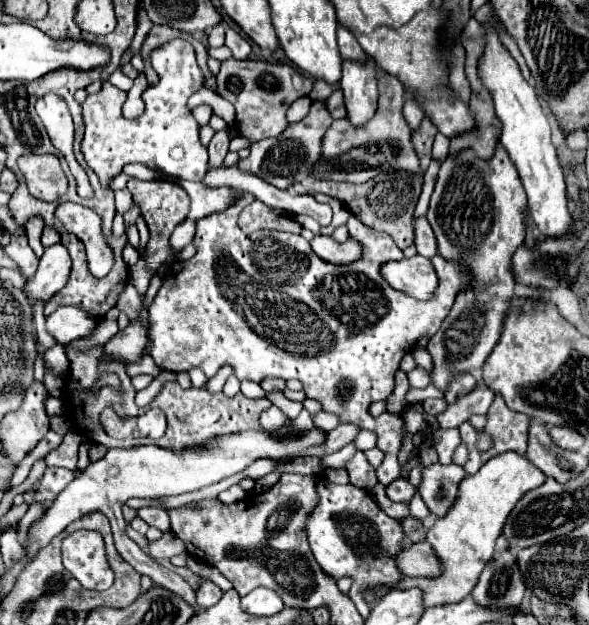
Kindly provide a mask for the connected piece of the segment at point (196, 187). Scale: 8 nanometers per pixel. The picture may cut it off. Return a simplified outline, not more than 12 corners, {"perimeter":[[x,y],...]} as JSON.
{"perimeter":[[179,181],[191,197],[188,218],[197,221],[229,205],[235,191],[205,191],[201,183]]}

